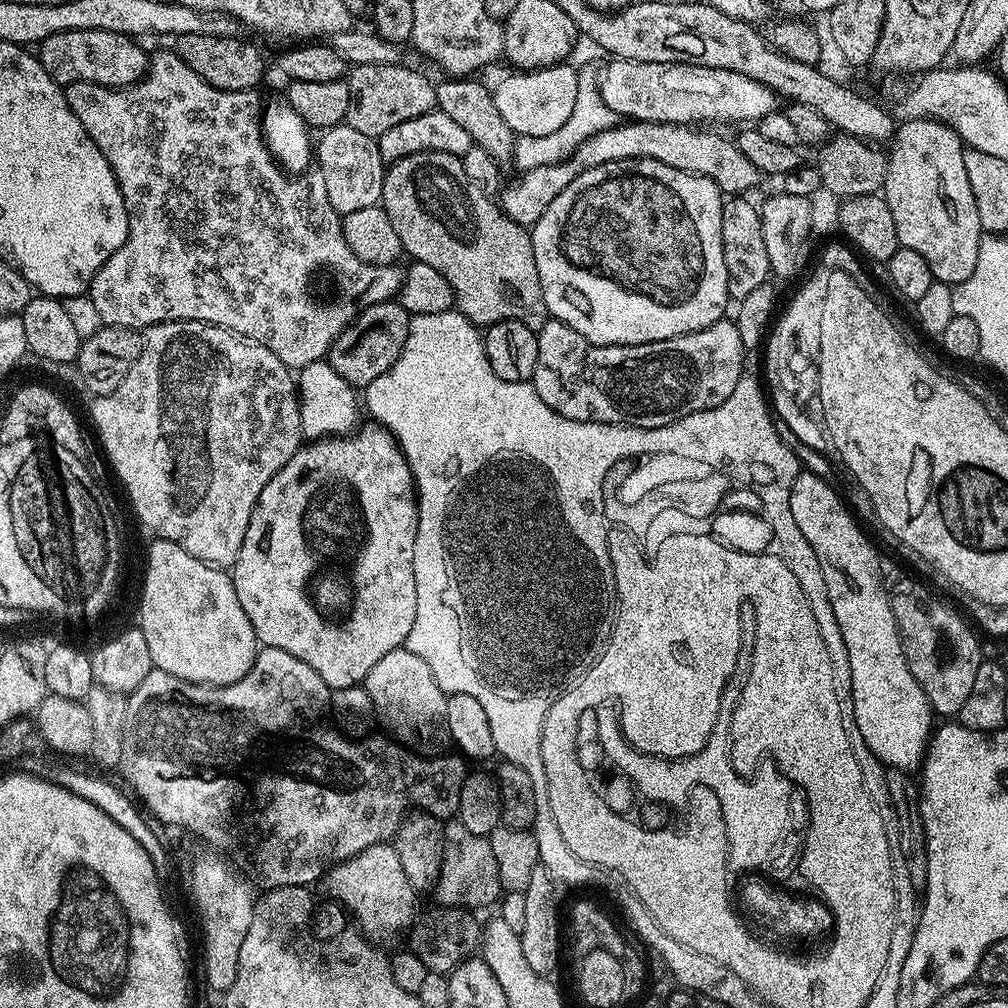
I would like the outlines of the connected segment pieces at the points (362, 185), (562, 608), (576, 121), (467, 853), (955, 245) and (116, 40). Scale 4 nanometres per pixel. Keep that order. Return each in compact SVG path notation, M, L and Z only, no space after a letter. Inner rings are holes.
M347 122L325 129L316 144L318 170L326 182L327 197L337 213L345 216L381 203L386 166L380 156L377 139L359 133ZM320 162L320 164L319 164Z
M449 310L438 314L412 316L408 326L406 346L402 350L398 362L394 362L394 366L390 366L390 370L386 370L386 374L374 378L374 382L370 382L367 386L367 411L369 408L373 416L378 419L375 421L378 421L395 436L396 441L404 452L404 457L408 460L412 478L416 482L416 495L420 509L418 530L416 531L416 541L414 542L416 613L414 614L414 626L410 626L410 634L408 635L406 646L411 652L418 654L418 658L422 658L422 662L426 662L426 666L430 666L430 670L442 691L446 694L454 692L470 694L472 698L478 698L478 702L482 702L482 706L486 706L486 718L490 718L490 730L494 733L496 756L501 761L522 766L522 770L526 770L526 774L530 774L530 782L534 782L534 794L536 795L536 817L530 831L538 842L540 867L547 870L550 878L557 885L600 884L603 882L604 876L606 877L606 872L605 869L598 868L595 864L582 862L582 858L575 856L570 850L570 846L566 846L566 841L563 840L562 833L558 830L558 823L555 822L554 813L550 808L546 766L543 765L542 760L543 722L546 721L546 714L550 710L552 701L561 694L562 690L569 687L570 681L581 680L595 665L598 659L598 644L596 648L596 640L601 639L600 641L603 641L606 636L604 615L608 612L607 604L608 596L610 600L610 592L609 589L608 592L604 589L604 583L607 582L608 584L610 580L607 544L610 524L592 524L592 520L600 520L600 501L606 498L606 493L600 486L600 476L604 476L605 468L608 468L608 465L613 465L614 460L620 460L620 457L630 456L632 453L638 452L657 451L683 453L684 462L715 466L715 468L732 472L732 476L740 476L740 480L745 480L747 484L753 484L756 490L760 492L760 496L764 496L764 504L767 504L769 516L772 518L772 525L778 528L775 555L782 562L786 562L786 567L790 569L790 574L794 574L794 578L798 578L798 586L802 586L802 590L810 602L810 610L814 610L814 619L818 621L818 630L822 630L822 642L826 642L826 650L830 650L830 662L834 666L834 690L838 694L838 707L840 707L842 713L842 727L846 730L846 738L850 738L850 746L853 747L854 757L858 758L858 770L862 770L865 788L872 796L878 814L881 815L882 822L885 824L886 838L889 840L890 858L892 859L893 878L898 880L898 886L912 884L910 882L910 870L906 870L906 858L902 854L902 846L898 846L898 830L900 829L898 826L898 814L894 810L892 799L886 790L885 765L880 763L880 760L870 750L870 746L866 746L862 733L858 731L858 722L854 722L850 658L846 654L846 642L842 642L842 630L838 630L838 618L834 618L834 606L830 602L830 594L826 594L826 582L822 578L822 566L818 562L818 554L814 554L814 546L810 546L810 542L806 542L802 530L798 530L798 522L794 522L794 514L790 514L790 490L794 486L794 478L802 470L802 464L796 461L795 454L788 449L787 442L780 437L780 432L776 429L777 421L770 411L770 404L766 399L765 389L762 387L761 377L757 376L751 376L751 374L741 376L738 386L734 386L734 394L730 394L730 398L726 398L726 402L722 402L710 410L702 410L701 412L690 414L686 418L678 418L666 426L639 428L629 424L578 422L577 420L566 418L554 410L550 410L550 406L546 406L546 402L542 402L542 398L538 398L538 390L531 382L506 382L502 378L498 378L498 374L494 374L494 370L486 358L481 329L458 310ZM576 512L580 512L580 520L584 520L584 516L588 516L588 524L573 523L572 521L576 520Z
M581 67L579 73L578 98L574 101L574 111L570 113L570 118L566 118L566 126L554 130L554 134L545 136L517 136L514 164L517 169L520 168L521 173L534 170L534 166L550 166L567 160L578 146L582 146L582 142L586 142L586 138L607 128L613 128L618 123L618 118L608 109L606 102L602 102L598 72L592 68Z
M459 822L443 825L444 836L441 846L441 870L434 885L437 905L445 908L488 908L501 899L500 874L494 850L490 850L488 837L470 834Z
M943 120L903 121L891 141L892 153L886 156L888 169L882 189L884 201L890 206L890 214L894 214L894 230L898 230L900 246L918 250L918 254L926 258L926 266L930 266L933 281L949 286L966 282L966 278L974 274L982 235L974 190L970 190L970 178L966 178L965 147L960 135Z
M66 30L62 34L50 34L38 45L40 65L54 78L54 82L67 86L74 82L101 84L107 88L129 88L148 74L149 53L139 48L130 36L110 30Z

